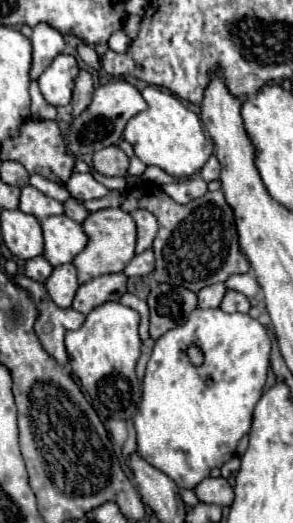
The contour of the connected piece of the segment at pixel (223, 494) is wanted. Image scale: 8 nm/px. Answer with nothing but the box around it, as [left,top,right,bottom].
[194,477,234,507]

